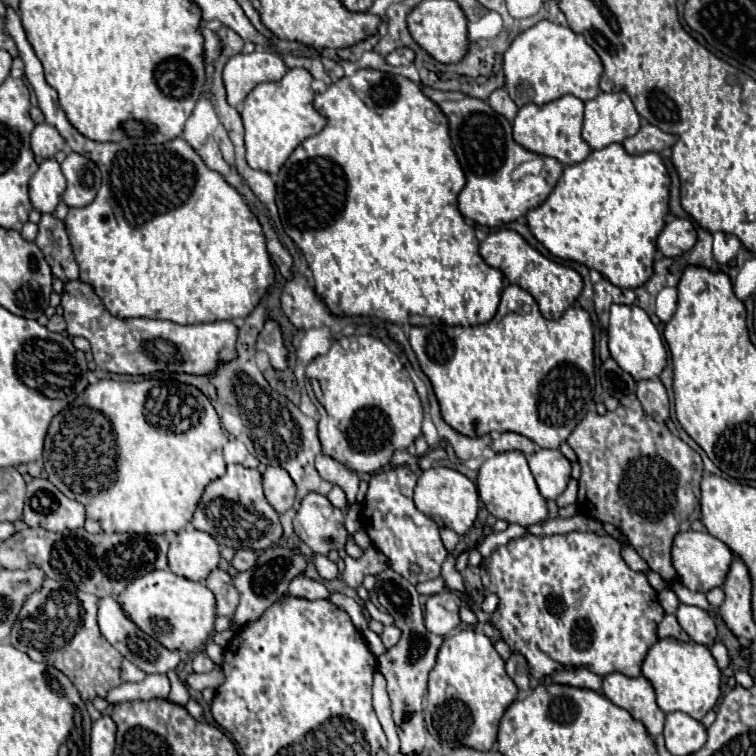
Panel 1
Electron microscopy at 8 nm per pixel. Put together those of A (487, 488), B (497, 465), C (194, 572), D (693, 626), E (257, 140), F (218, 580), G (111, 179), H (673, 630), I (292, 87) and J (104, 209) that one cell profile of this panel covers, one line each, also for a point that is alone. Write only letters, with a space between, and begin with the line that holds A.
A B
C
D
E I
F
G J
H

